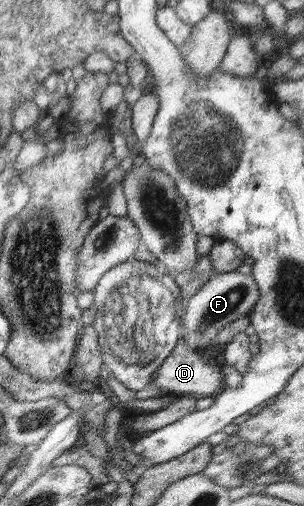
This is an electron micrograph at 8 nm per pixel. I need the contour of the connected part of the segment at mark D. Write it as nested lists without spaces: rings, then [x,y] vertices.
[[[182,315],[180,325],[180,338],[169,357],[165,359],[163,365],[159,367],[157,372],[153,374],[153,385],[166,393],[174,393],[175,395],[193,394],[194,396],[217,397],[226,387],[224,382],[224,373],[221,367],[211,365],[201,355],[200,351],[190,348],[190,345],[183,337],[183,329],[185,329],[184,318]]]

